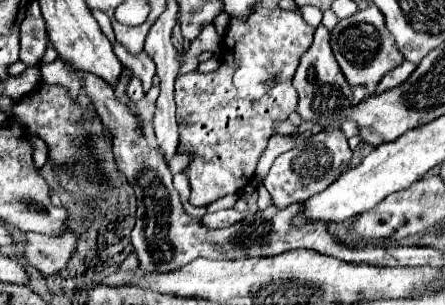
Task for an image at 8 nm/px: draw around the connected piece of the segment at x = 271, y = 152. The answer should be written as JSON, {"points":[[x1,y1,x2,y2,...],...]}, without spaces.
{"points":[[274,135,267,144,266,149,262,153,255,170,256,176,265,177,269,172,273,161,282,153,285,153,296,146,296,141,287,136]]}

